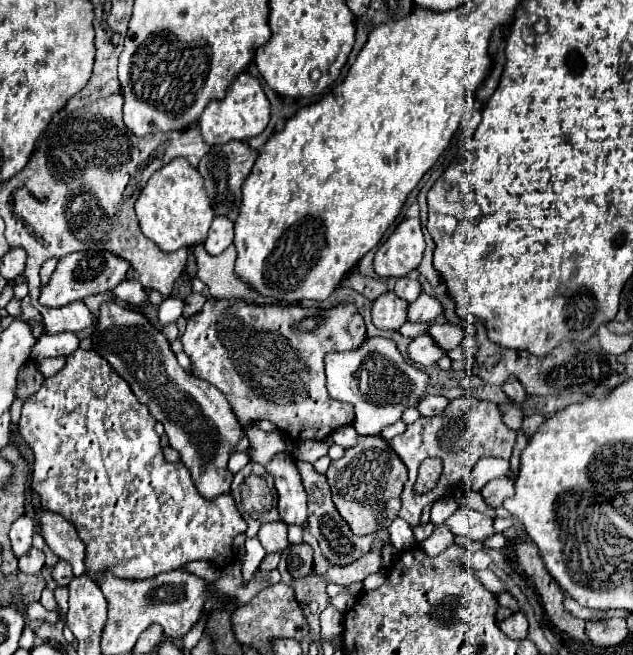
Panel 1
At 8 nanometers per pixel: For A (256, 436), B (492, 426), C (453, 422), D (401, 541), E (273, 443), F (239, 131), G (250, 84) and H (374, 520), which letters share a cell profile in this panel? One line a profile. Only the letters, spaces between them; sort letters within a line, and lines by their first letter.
A E
B C
D
F G
H

